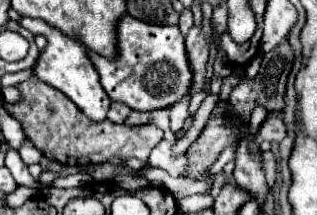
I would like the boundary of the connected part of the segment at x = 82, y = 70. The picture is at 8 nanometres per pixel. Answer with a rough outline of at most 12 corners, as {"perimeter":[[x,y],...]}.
{"perimeter":[[44,21],[18,23],[48,39],[36,77],[60,89],[88,119],[112,101],[84,45]]}

